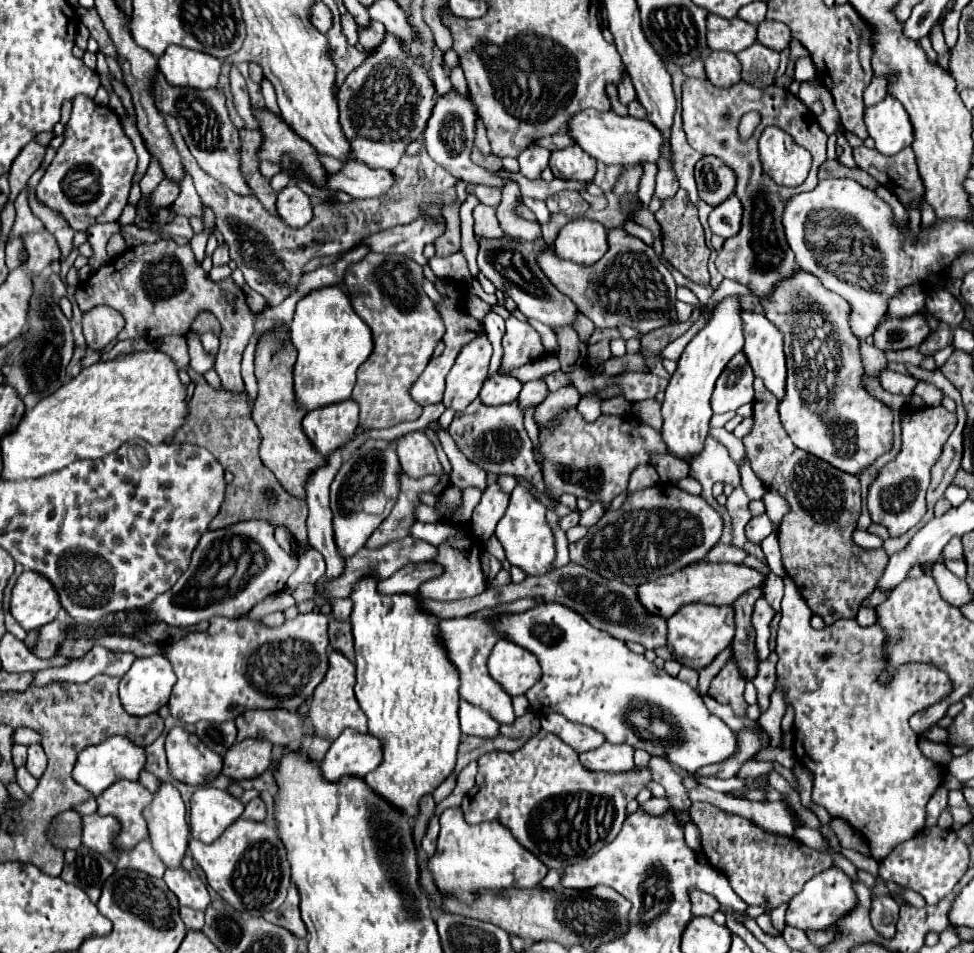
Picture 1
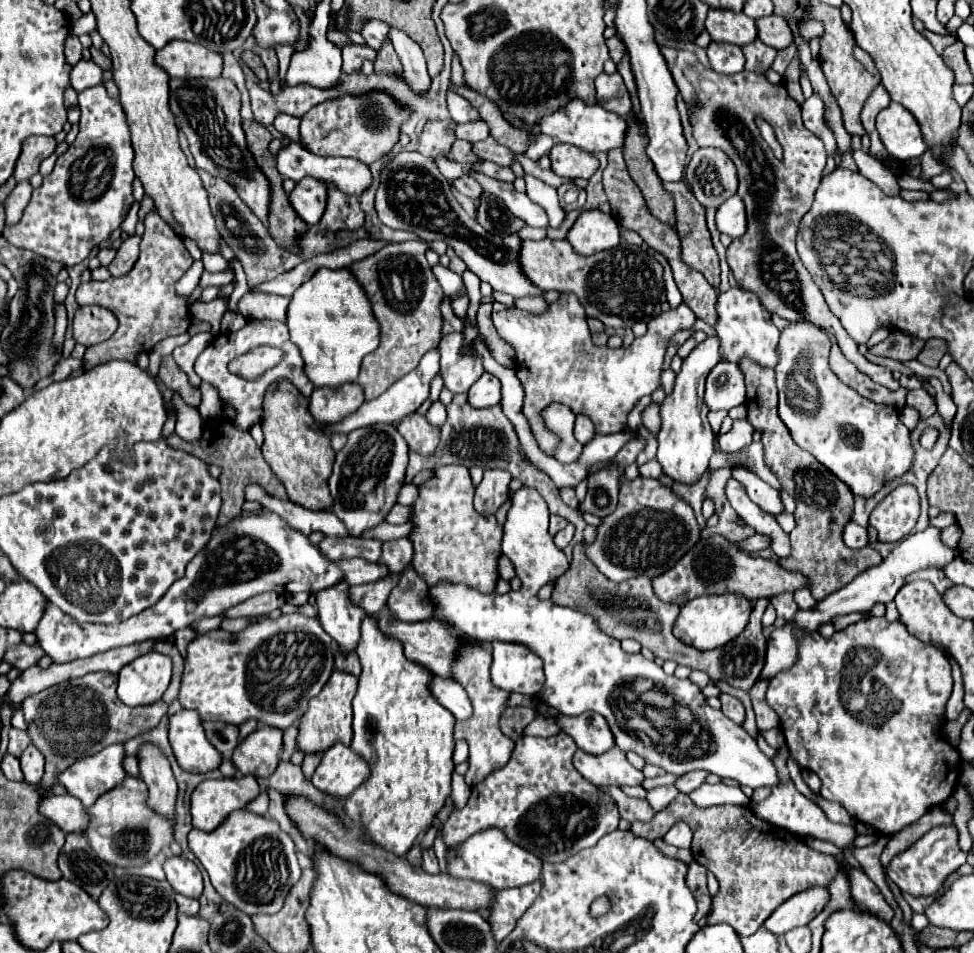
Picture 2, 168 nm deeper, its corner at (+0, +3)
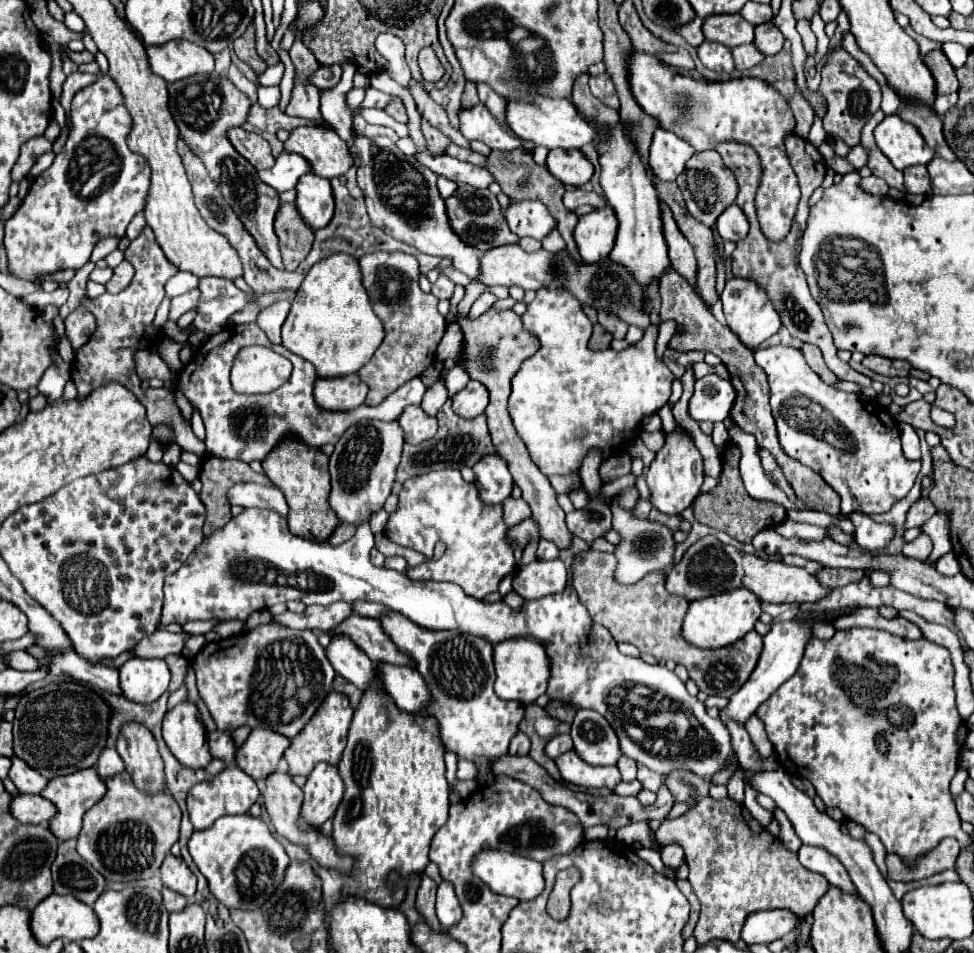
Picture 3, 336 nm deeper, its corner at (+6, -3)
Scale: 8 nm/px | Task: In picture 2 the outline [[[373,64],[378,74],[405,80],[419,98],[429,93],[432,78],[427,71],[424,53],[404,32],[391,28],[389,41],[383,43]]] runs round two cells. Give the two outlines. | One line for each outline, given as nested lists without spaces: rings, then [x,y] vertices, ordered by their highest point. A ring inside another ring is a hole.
[[[391,28],[389,41],[402,62],[405,83],[416,96],[423,98],[429,93],[432,78],[427,71],[427,61],[420,45],[396,28]]]
[[[390,41],[383,43],[383,47],[377,52],[377,59],[373,64],[375,72],[378,74],[395,76],[395,78],[405,80],[402,62]]]

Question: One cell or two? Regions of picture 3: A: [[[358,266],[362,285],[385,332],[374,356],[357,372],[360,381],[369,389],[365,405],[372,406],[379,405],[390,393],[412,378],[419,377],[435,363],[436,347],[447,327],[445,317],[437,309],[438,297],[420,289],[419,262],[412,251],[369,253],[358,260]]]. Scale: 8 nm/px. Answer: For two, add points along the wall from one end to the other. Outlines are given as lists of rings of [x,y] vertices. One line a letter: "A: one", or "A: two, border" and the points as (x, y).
A: one

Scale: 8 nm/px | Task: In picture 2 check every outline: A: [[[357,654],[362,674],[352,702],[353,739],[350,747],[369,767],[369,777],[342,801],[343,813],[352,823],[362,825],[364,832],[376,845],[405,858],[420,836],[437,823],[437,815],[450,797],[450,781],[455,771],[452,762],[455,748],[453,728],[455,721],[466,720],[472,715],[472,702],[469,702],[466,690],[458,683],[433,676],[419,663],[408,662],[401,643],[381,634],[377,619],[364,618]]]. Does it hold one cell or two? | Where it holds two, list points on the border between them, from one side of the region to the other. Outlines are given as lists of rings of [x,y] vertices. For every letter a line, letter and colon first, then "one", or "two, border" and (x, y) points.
A: two, border (432, 675), (428, 689), (456, 720)

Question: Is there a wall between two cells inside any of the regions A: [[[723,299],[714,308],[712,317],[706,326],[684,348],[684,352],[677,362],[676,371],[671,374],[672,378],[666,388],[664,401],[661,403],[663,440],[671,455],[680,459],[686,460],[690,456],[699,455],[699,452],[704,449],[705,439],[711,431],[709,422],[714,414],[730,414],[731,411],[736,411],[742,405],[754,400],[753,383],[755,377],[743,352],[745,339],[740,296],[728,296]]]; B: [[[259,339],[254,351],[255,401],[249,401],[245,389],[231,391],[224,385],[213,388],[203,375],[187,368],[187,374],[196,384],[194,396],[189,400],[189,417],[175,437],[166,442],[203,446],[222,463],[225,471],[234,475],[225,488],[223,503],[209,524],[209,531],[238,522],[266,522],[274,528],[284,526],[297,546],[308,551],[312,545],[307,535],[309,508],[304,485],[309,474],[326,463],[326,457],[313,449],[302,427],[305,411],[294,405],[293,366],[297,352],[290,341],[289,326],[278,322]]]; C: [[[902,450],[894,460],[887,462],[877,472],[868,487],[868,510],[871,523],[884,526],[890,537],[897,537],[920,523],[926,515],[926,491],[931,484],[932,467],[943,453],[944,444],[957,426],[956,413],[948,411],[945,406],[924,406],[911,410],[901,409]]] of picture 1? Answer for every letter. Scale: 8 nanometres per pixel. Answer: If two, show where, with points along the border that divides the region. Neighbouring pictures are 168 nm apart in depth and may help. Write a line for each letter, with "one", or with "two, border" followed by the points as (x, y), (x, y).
A: two, border (742, 351), (738, 351), (725, 364), (715, 382), (710, 396), (710, 406), (713, 414)
B: two, border (252, 402), (251, 418), (261, 438), (258, 447), (258, 457), (290, 493), (304, 499)
C: one

